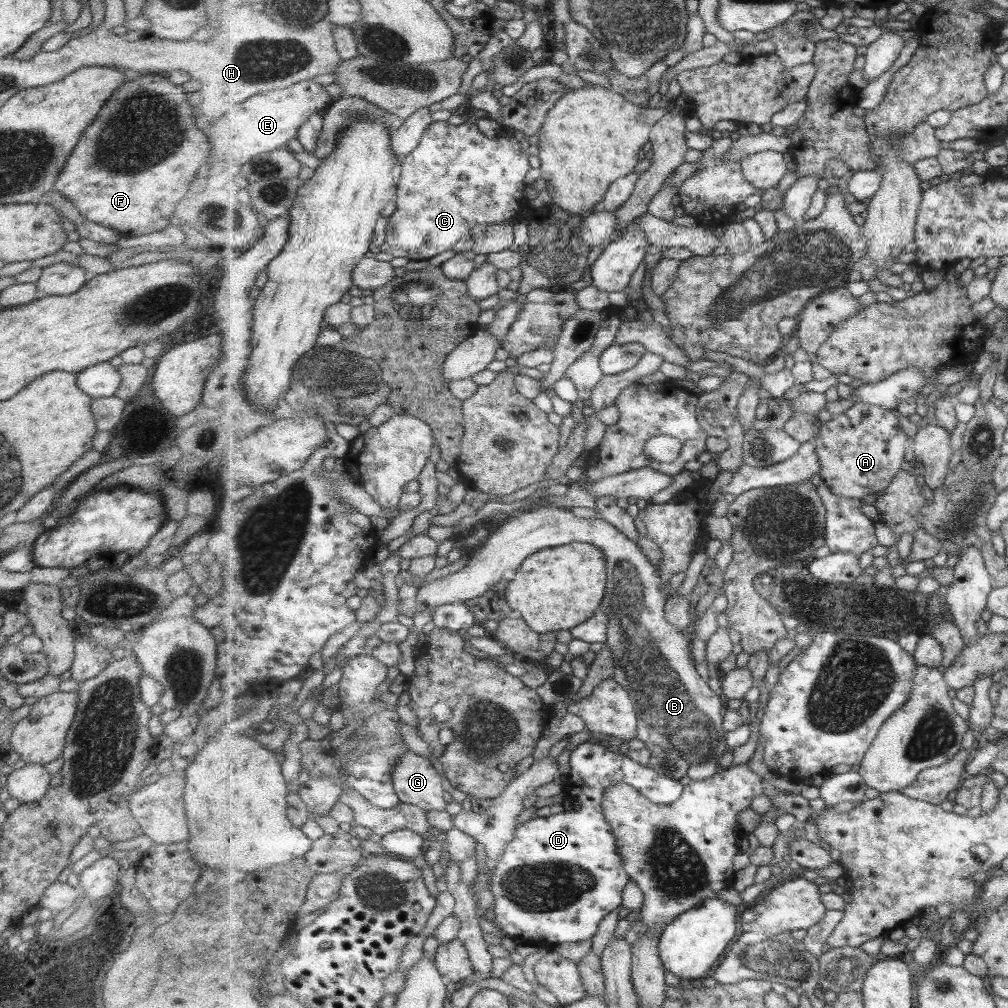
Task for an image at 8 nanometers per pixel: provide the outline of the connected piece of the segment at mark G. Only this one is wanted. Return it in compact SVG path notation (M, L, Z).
M408 750L396 762L393 778L401 803L420 806L427 813L449 807L439 771L427 757Z

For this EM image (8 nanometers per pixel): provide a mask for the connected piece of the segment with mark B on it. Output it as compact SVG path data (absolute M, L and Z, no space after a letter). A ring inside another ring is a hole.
M557 505L532 507L522 510L520 513L509 517L506 521L493 527L490 538L474 550L470 555L471 563L463 570L433 583L427 587L421 586L417 596L418 610L429 610L432 614L441 606L453 603L466 603L467 600L479 598L487 594L493 586L503 580L505 570L516 570L523 565L527 558L532 557L544 549L551 549L556 546L565 546L573 542L588 543L604 550L608 560L607 593L605 594L603 610L609 615L609 637L606 644L613 651L615 659L614 678L632 696L638 712L637 739L641 740L645 748L649 744L662 746L669 750L678 750L683 758L686 758L691 765L717 761L728 749L727 730L724 727L724 716L726 715L723 700L719 694L711 690L709 683L701 678L701 674L695 668L695 660L691 655L691 643L687 636L673 626L665 614L666 603L668 602L661 586L662 576L658 567L653 566L648 556L638 544L628 538L612 523L601 518L579 518L569 508Z

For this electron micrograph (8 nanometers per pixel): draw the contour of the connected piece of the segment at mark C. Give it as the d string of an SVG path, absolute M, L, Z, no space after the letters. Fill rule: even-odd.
M467 120L459 126L451 126L449 122L433 122L425 132L419 147L411 154L402 159L402 172L403 178L398 186L398 196L396 201L396 210L389 216L389 225L387 225L387 240L386 243L380 247L383 252L391 253L393 256L403 256L410 260L428 260L445 252L445 250L451 250L459 240L463 240L471 232L471 228L475 228L479 225L491 225L503 222L508 222L511 218L519 216L519 212L523 212L523 206L528 203L528 200L523 196L525 194L525 186L528 185L527 173L532 172L531 164L529 164L528 152L521 150L521 144L514 138L502 138L491 139L480 130L477 124L477 120Z

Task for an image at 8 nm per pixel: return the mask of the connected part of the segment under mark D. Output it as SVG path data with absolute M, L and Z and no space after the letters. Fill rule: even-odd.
M585 741L573 752L571 782L568 797L580 802L577 811L563 811L547 817L535 817L518 826L515 839L507 845L505 854L493 870L490 890L496 896L493 906L496 924L518 945L564 945L591 940L603 918L622 906L625 887L632 881L617 848L617 836L607 820L604 807L606 788L624 782L633 785L651 802L671 804L683 793L679 780L659 774L654 768L635 762L628 754L611 752L607 747Z

